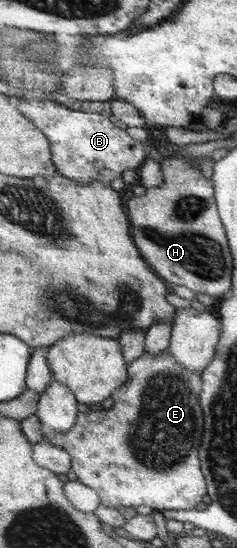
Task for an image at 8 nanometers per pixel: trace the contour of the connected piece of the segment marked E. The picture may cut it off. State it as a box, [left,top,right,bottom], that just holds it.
[44,349,206,512]

